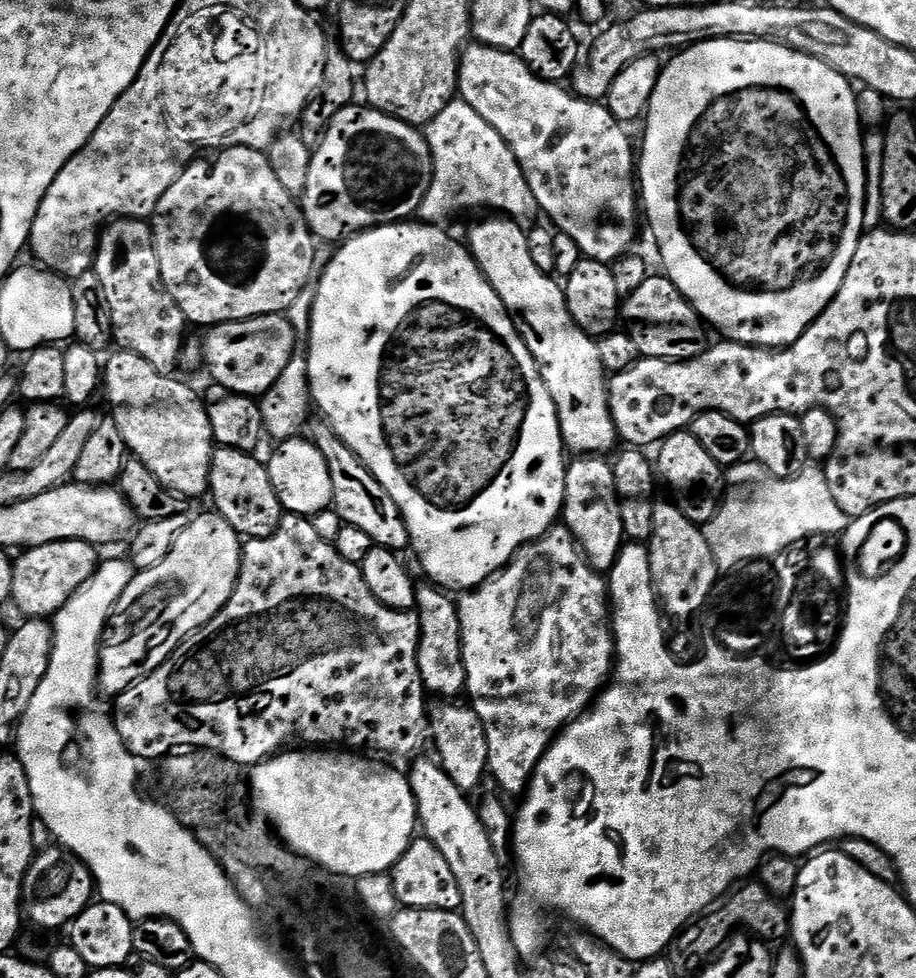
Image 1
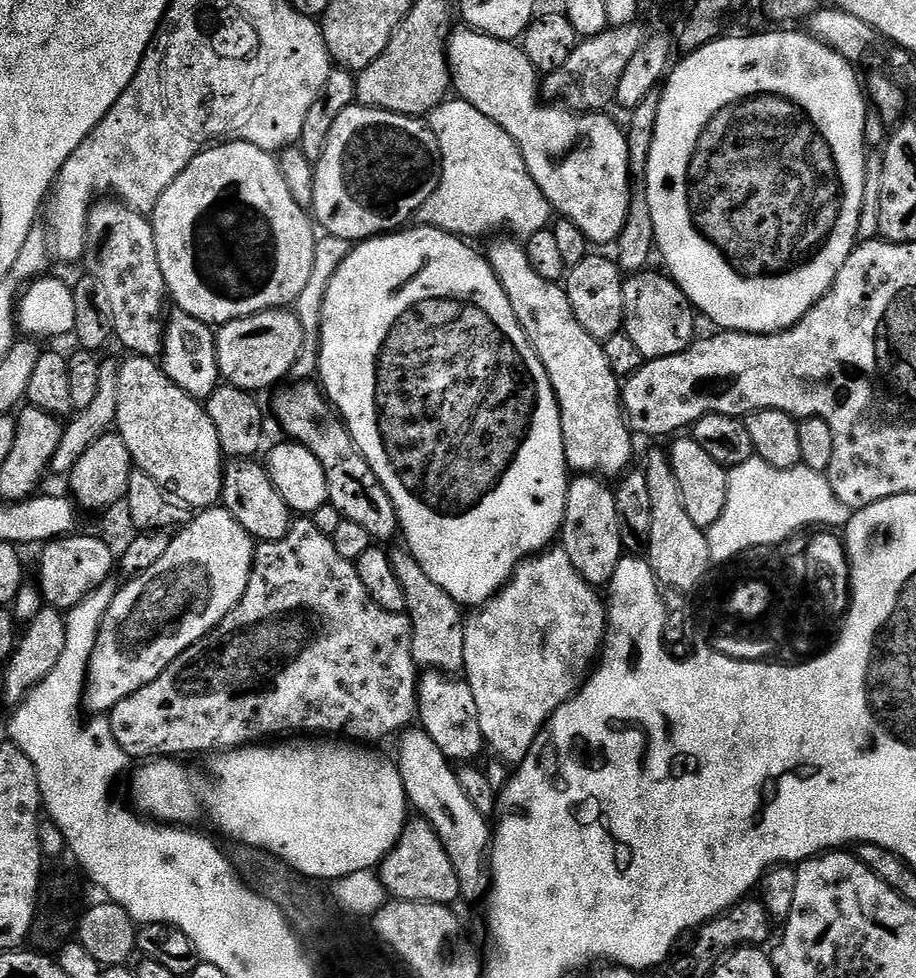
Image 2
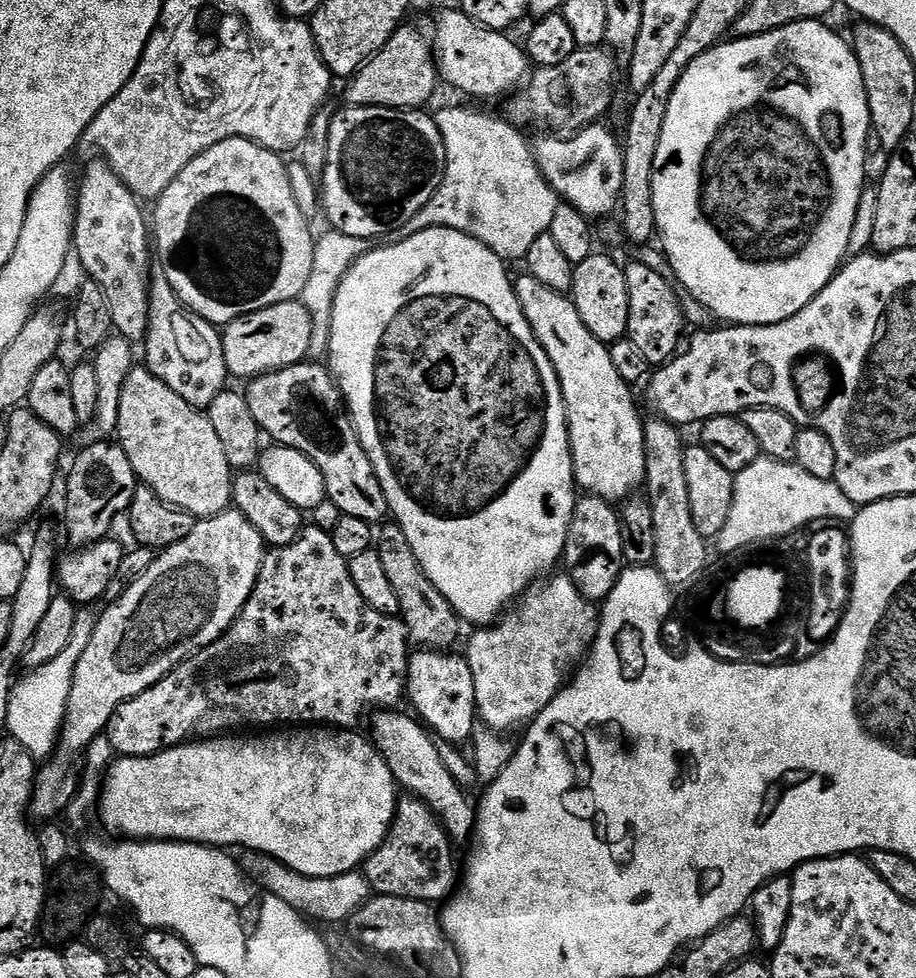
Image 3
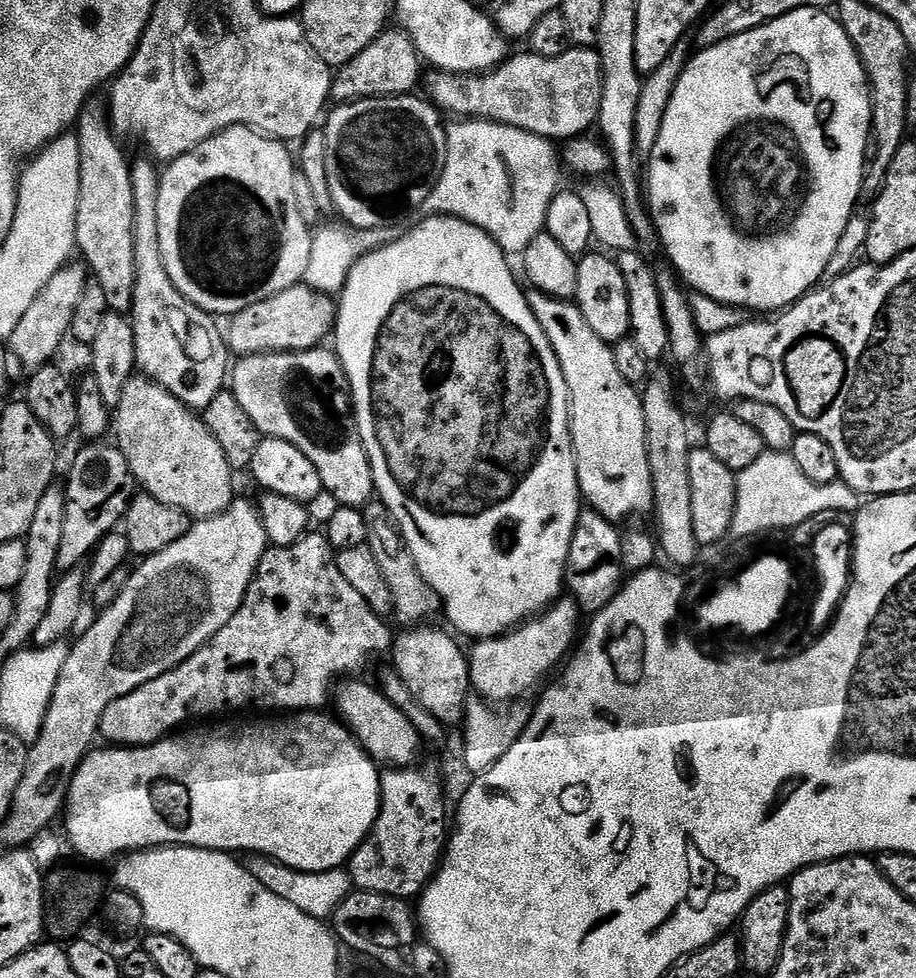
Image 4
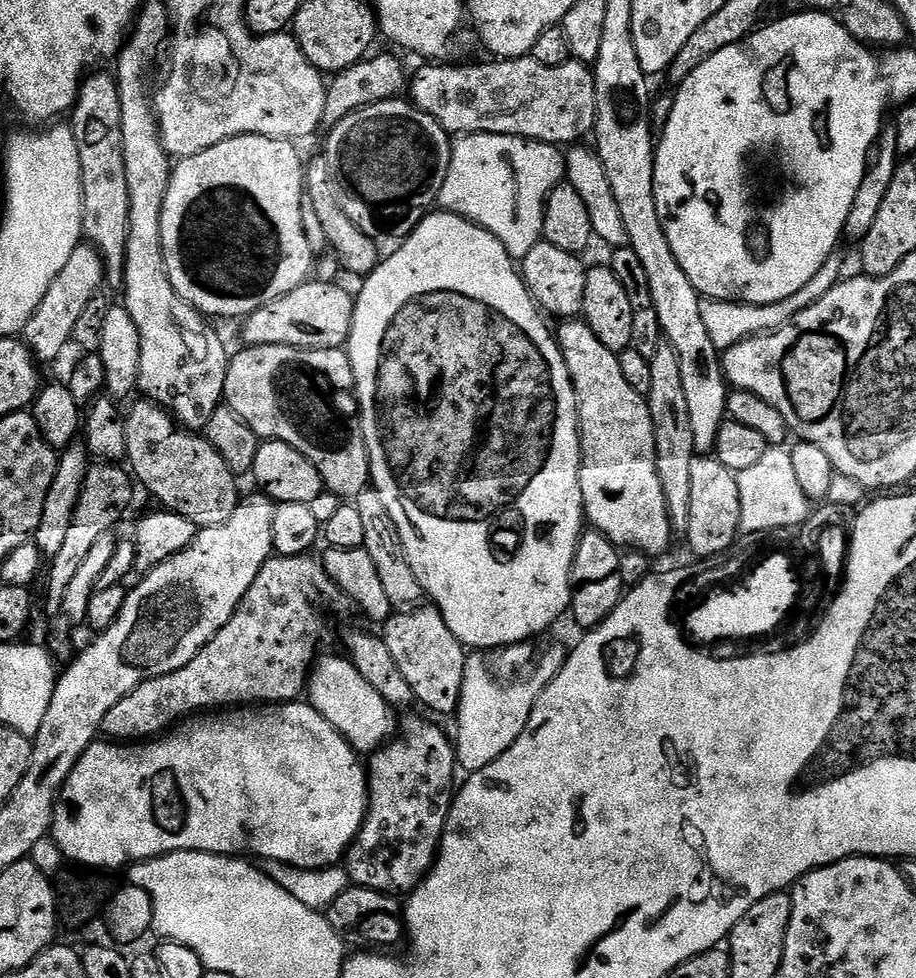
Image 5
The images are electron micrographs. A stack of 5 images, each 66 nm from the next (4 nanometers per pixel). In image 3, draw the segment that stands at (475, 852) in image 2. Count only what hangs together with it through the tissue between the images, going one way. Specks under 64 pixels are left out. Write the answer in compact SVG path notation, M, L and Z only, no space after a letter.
M380 710L372 720L370 739L382 754L386 766L390 766L392 777L405 793L418 797L429 810L440 819L440 825L453 842L473 839L476 830L476 808L467 800L465 789L459 788L456 780L446 770L432 732L424 727L415 715L401 710Z

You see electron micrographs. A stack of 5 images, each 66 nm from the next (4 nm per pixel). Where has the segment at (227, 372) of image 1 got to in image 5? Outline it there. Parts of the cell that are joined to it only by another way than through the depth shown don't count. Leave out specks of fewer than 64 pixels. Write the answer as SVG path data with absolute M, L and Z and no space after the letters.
M312 278L302 286L290 290L282 298L254 310L243 321L244 341L248 346L294 346L295 348L344 348L352 329L356 302L353 293L339 288L339 283Z

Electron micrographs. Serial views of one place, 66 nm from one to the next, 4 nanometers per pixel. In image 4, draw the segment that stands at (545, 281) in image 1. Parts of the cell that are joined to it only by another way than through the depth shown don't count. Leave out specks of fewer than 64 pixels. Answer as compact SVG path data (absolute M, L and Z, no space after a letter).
M535 290L527 293L528 305L530 310L534 310L534 318L538 318L538 322L542 326L542 330L546 334L546 338L550 338L550 346L554 350L554 354L558 358L558 362L562 366L562 374L566 378L566 386L568 387L568 409L570 410L570 434L572 435L572 453L576 459L576 473L578 474L578 486L580 487L580 495L583 503L589 509L598 514L602 514L608 520L613 522L621 522L620 520L628 520L631 516L644 516L652 512L652 499L654 498L654 486L650 478L650 458L646 454L646 418L644 417L644 402L641 393L637 389L630 386L630 382L626 382L626 378L622 378L622 374L618 370L617 364L614 363L614 354L609 345L602 342L602 338L598 338L598 334L594 334L594 330L590 330L590 325L586 323L586 318L582 318L580 309L575 303L565 300L556 300L553 296L548 296L544 292Z

